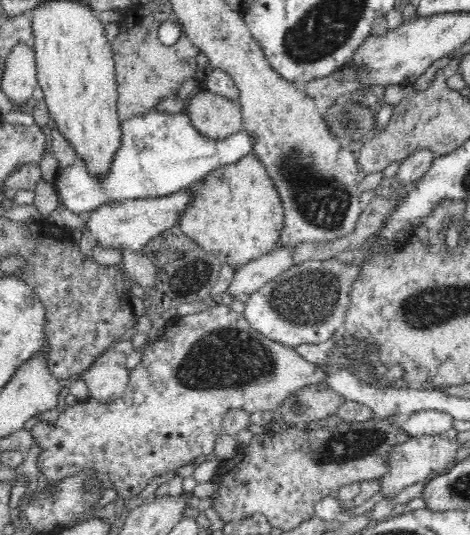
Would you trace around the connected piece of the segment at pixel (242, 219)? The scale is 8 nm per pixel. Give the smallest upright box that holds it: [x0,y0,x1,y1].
[178,153,284,269]

